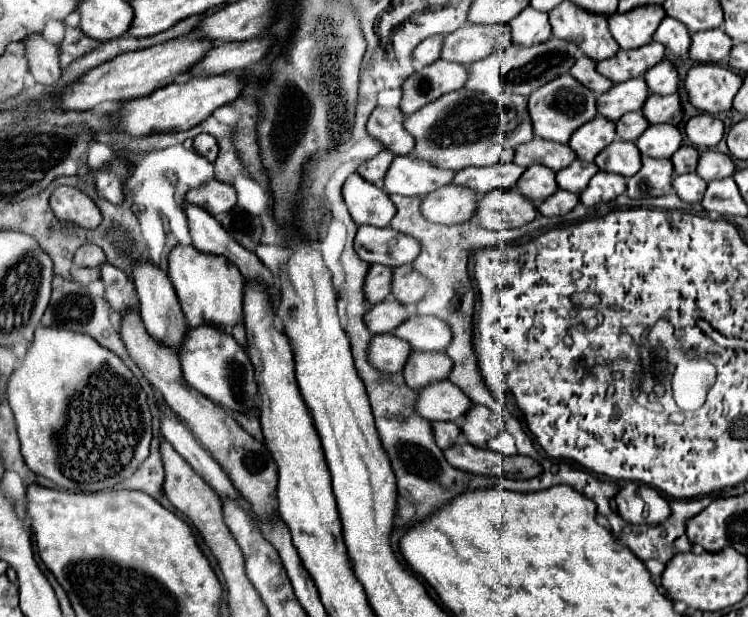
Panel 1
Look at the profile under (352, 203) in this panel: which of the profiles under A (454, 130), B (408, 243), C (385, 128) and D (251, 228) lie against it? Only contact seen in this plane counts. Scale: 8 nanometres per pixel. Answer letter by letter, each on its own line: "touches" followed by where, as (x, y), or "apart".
A: apart
B: touches (373, 225)
C: apart
D: apart

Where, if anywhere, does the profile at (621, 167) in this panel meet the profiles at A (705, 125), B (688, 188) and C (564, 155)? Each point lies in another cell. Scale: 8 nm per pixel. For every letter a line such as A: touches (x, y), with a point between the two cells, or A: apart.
A: apart
B: apart
C: apart

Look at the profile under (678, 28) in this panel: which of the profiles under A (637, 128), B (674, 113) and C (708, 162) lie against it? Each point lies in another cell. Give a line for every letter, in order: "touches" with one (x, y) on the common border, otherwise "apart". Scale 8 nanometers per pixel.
A: apart
B: apart
C: apart

